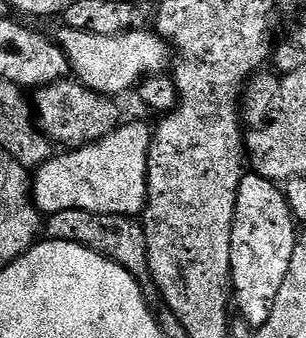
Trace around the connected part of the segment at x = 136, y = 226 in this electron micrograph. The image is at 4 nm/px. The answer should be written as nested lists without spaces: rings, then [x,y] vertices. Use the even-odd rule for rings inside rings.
[[[64,209],[64,213],[56,213],[45,220],[44,235],[46,239],[59,239],[87,247],[104,258],[111,259],[116,265],[128,269],[128,273],[132,273],[132,277],[138,280],[147,303],[154,305],[159,302],[158,287],[152,281],[152,273],[148,269],[144,229],[137,218],[128,215],[88,213],[84,209]]]

